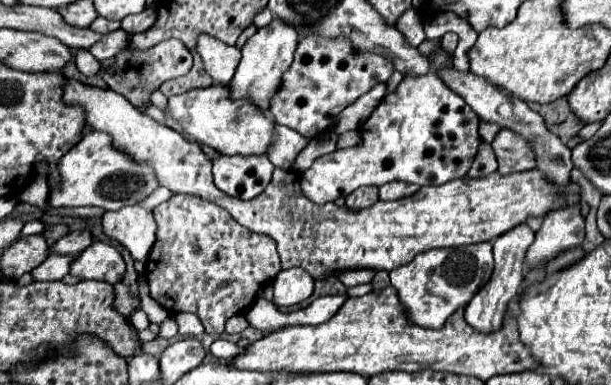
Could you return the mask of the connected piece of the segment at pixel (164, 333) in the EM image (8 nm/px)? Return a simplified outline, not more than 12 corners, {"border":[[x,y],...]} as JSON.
{"border":[[172,315],[160,323],[160,337],[170,339],[178,333]]}

